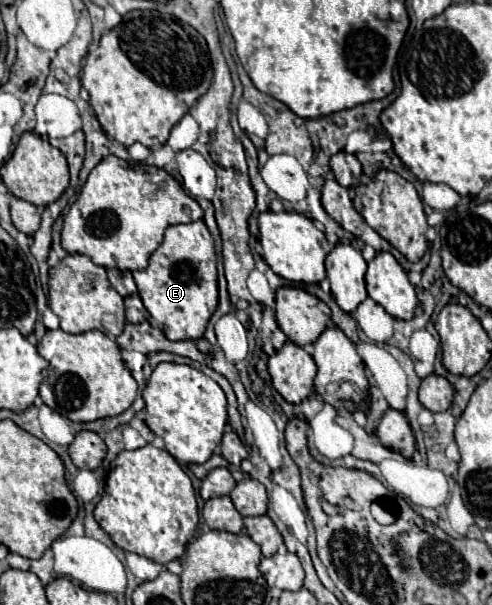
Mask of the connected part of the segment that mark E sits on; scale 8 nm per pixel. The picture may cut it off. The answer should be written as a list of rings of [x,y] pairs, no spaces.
[[[204,221],[168,227],[164,241],[150,257],[148,269],[132,275],[144,307],[170,341],[196,341],[204,335],[208,319],[218,305],[214,239]]]

